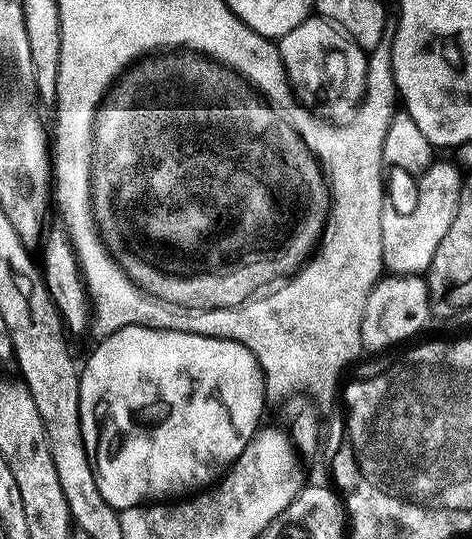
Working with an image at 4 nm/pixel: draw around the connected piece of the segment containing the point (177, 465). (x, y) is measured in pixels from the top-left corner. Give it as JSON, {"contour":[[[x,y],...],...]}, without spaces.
{"contour":[[[131,325],[111,333],[105,339],[96,344],[97,348],[89,355],[89,360],[83,363],[79,374],[81,388],[79,389],[79,413],[81,414],[81,428],[83,437],[91,443],[91,458],[95,481],[99,485],[99,493],[103,493],[103,501],[122,512],[129,507],[140,507],[154,501],[173,501],[178,497],[189,497],[210,485],[216,484],[224,476],[225,472],[233,466],[233,462],[247,449],[262,426],[261,414],[267,410],[265,402],[265,374],[261,372],[261,366],[257,359],[242,343],[236,343],[230,339],[216,339],[206,335],[195,333],[183,333],[182,331],[164,331],[154,327],[140,327]]]}

